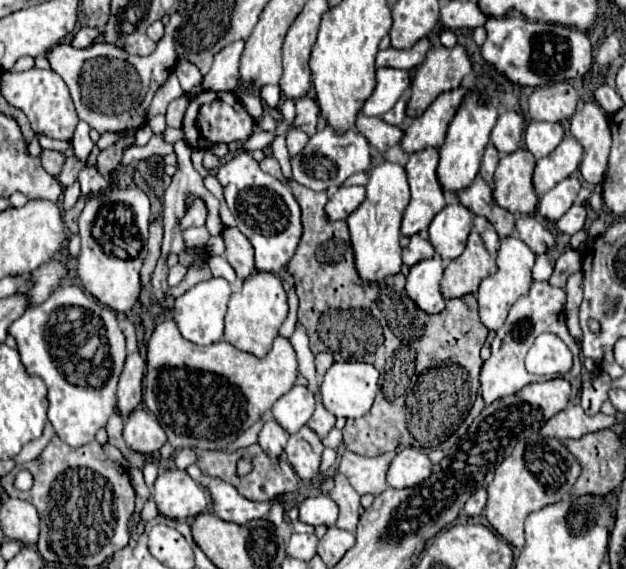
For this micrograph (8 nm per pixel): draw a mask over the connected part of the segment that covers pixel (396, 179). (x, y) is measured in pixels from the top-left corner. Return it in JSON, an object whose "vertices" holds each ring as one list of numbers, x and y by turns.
{"vertices":[[382,162,376,168,372,168,370,182,366,184,366,198,346,220,352,236,356,268,360,270,360,278,380,282,386,276,400,272,402,268,400,220,408,202,410,202,410,190,404,166,394,162]]}

